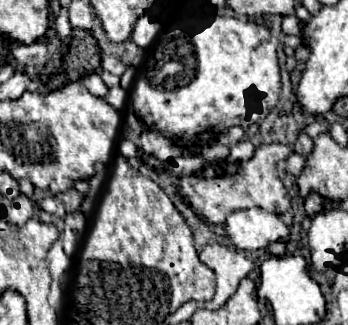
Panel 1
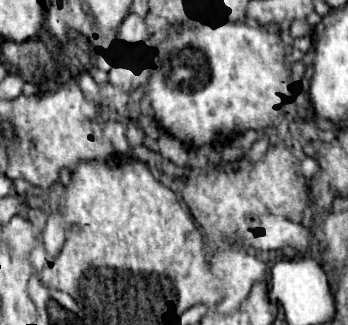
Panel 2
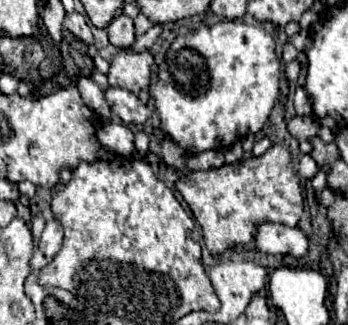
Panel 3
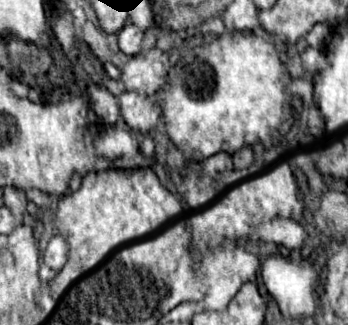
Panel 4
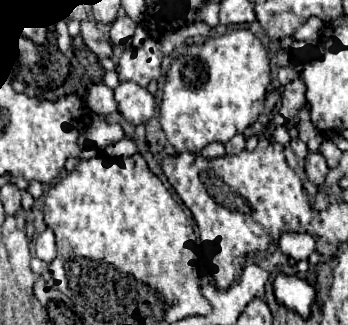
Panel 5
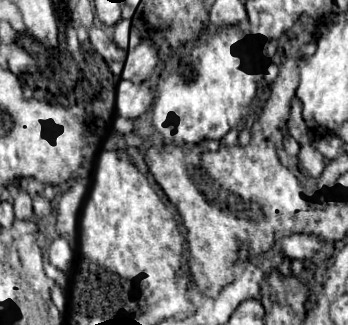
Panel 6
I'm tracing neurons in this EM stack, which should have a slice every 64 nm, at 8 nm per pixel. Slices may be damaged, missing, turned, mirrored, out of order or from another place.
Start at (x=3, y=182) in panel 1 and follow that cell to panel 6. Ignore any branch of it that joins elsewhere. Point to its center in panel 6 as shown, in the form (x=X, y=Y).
(x=23, y=207)

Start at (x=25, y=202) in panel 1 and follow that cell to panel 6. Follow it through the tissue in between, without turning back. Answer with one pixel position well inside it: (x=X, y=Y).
(x=6, y=211)

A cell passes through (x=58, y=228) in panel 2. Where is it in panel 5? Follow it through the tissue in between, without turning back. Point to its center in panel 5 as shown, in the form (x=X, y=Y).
(x=46, y=248)

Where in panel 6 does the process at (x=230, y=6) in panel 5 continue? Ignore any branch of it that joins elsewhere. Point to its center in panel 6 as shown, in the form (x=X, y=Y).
(x=228, y=12)

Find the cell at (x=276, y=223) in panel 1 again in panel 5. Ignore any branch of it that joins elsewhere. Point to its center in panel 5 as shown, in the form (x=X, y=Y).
(x=300, y=247)

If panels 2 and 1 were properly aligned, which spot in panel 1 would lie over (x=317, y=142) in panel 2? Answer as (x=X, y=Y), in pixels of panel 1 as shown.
(x=303, y=136)

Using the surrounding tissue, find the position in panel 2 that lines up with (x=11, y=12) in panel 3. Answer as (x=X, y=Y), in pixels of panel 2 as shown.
(x=17, y=15)

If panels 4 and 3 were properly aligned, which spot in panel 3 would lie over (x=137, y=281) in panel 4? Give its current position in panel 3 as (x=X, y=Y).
(x=148, y=284)

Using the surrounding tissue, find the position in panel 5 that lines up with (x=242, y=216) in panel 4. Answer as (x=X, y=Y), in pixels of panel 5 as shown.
(x=250, y=227)

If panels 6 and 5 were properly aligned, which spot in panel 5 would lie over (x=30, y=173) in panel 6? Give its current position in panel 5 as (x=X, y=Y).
(x=20, y=170)

